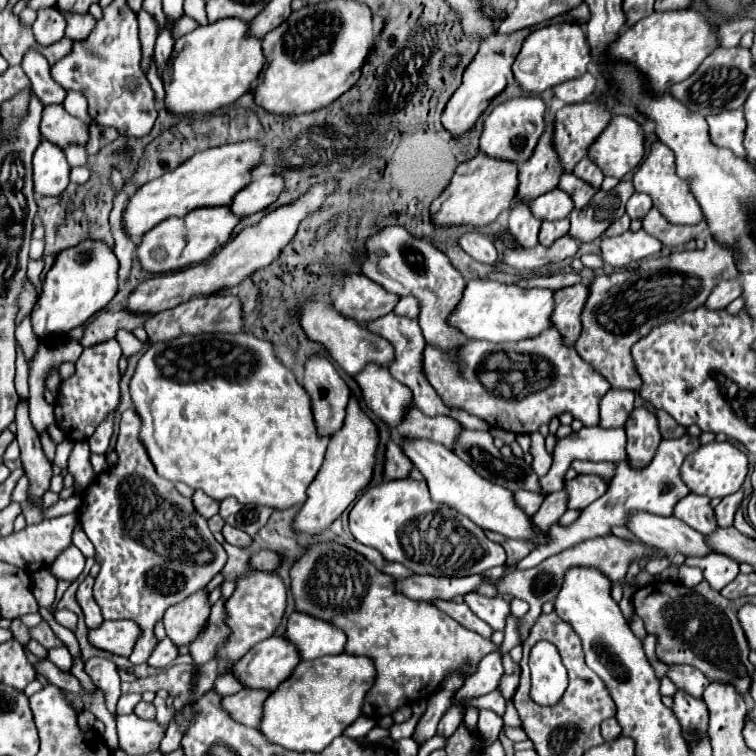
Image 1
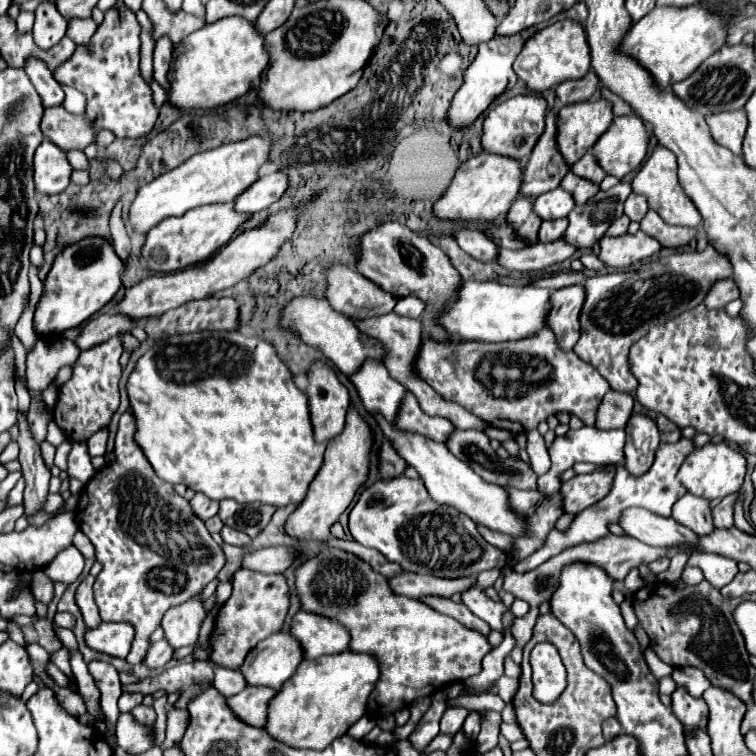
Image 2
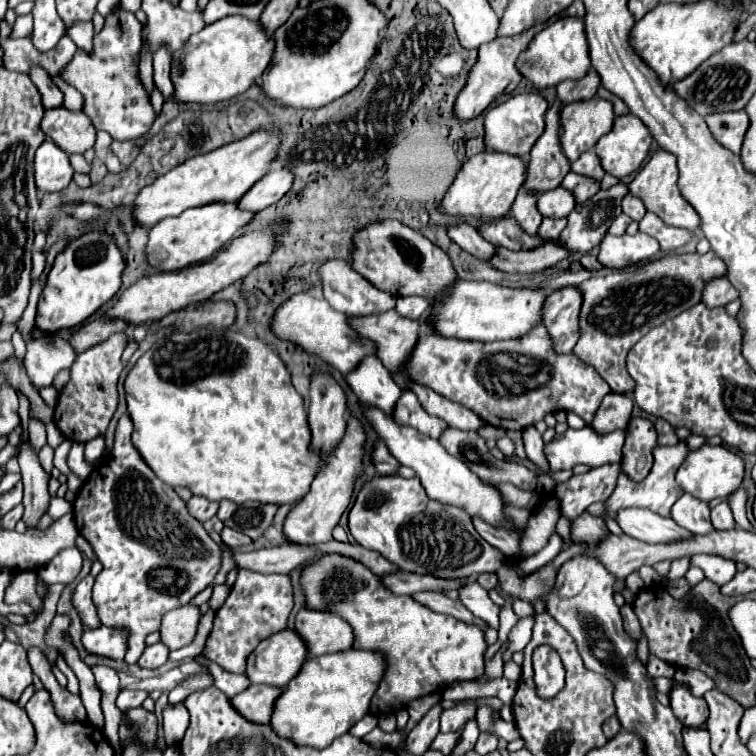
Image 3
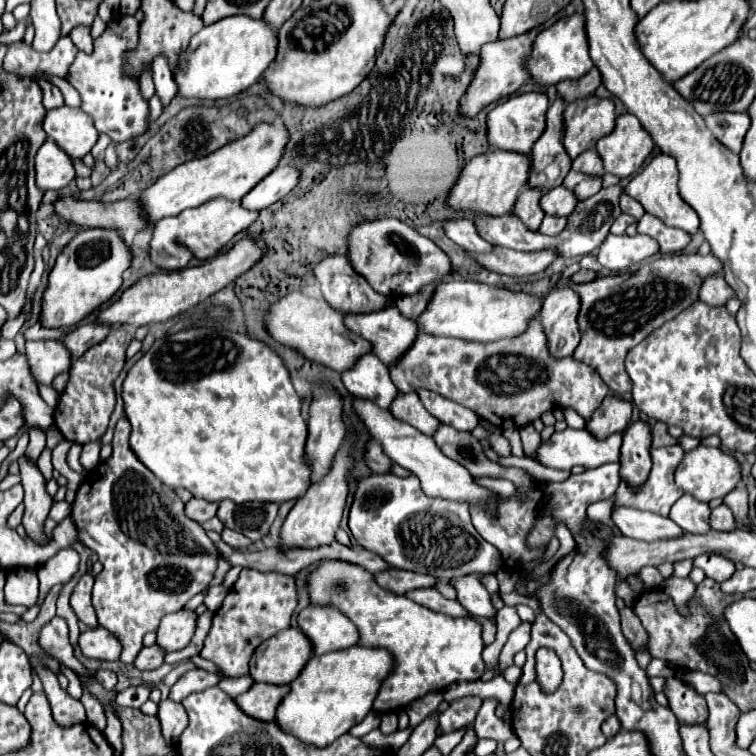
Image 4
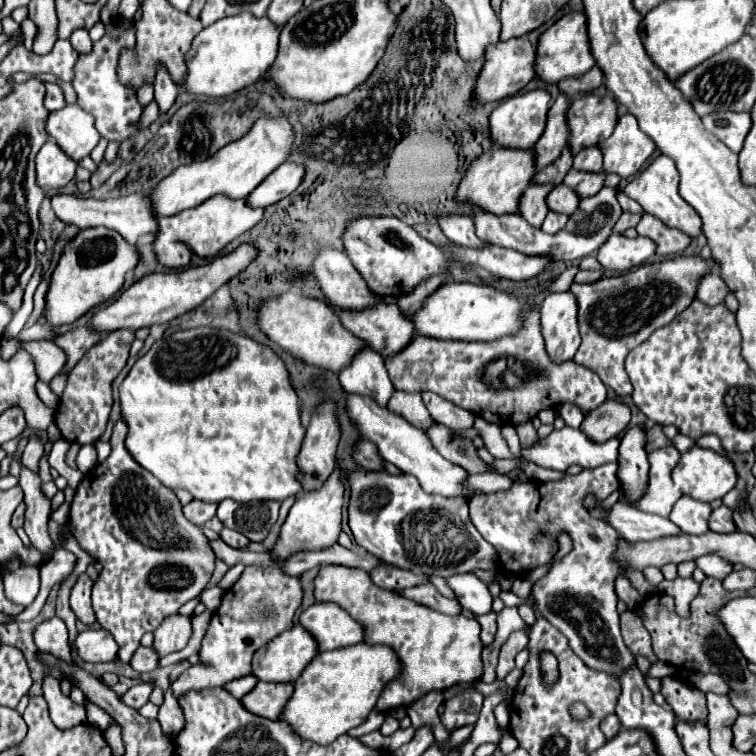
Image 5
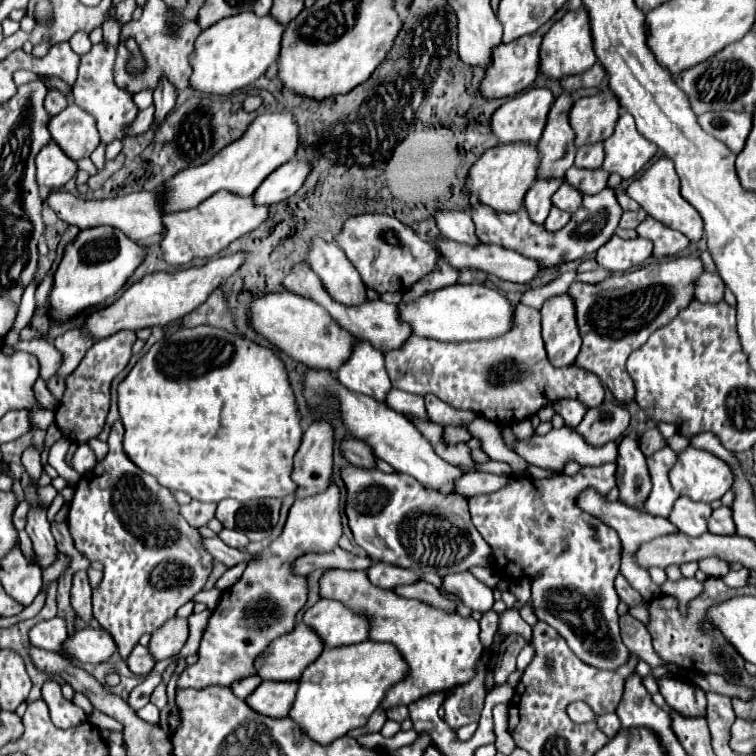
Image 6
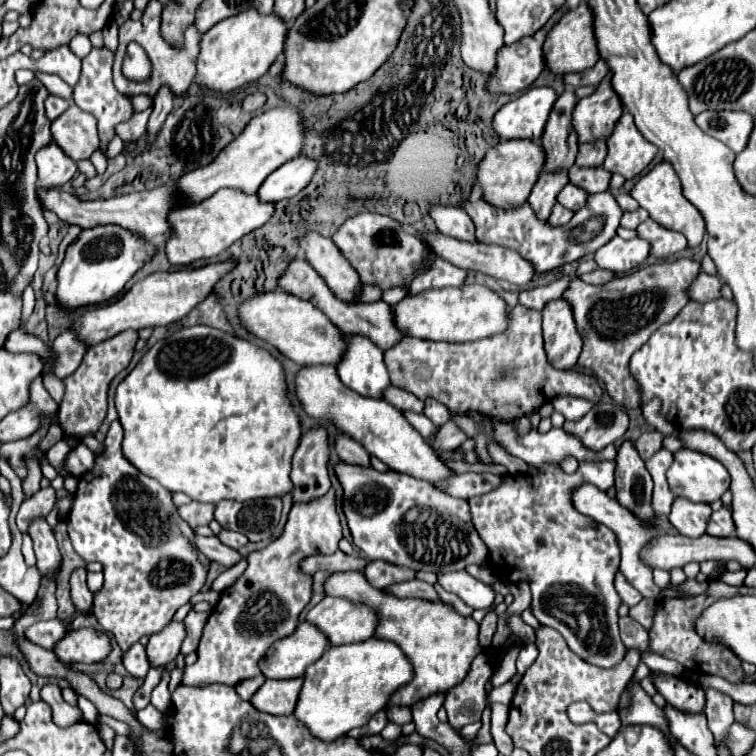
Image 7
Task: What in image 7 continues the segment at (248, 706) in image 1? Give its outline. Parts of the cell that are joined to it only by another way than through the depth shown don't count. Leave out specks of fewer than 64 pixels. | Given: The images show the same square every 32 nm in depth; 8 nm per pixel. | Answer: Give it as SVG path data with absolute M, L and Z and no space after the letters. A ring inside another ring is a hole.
M302 678L296 680L266 680L250 698L250 704L272 716L288 716L294 710Z

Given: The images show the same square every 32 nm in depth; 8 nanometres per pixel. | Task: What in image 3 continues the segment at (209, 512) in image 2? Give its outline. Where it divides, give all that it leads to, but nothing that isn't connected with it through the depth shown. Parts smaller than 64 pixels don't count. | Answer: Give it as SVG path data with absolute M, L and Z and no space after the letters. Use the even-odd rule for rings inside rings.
M192 496L192 498L188 500L188 510L190 510L190 514L192 514L194 518L198 518L200 522L206 522L206 520L210 520L212 516L216 516L216 512L218 512L218 502L212 502L212 500L204 498L204 496Z

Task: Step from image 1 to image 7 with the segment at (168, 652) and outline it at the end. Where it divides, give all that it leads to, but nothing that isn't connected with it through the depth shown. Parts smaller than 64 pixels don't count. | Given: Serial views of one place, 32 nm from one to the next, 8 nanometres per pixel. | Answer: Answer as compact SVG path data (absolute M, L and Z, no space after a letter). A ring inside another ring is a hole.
M134 644L126 654L124 654L124 666L126 670L136 676L136 678L144 678L150 670L148 664L148 656L146 656L146 648L142 644Z

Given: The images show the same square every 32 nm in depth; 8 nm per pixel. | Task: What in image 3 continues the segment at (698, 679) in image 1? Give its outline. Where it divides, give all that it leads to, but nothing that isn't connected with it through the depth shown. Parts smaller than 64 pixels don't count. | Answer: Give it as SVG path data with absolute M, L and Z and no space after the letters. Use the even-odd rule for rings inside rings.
M680 668L680 670L676 670L674 680L678 684L686 684L694 696L702 696L704 692L708 692L710 688L714 688L714 682L704 672L692 670L692 668L686 668L686 670Z

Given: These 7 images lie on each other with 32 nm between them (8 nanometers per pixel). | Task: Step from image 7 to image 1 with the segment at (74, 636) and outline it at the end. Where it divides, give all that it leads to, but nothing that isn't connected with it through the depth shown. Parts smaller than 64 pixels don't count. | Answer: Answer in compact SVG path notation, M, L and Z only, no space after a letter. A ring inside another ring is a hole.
M106 620L102 622L102 626L88 632L90 644L126 658L132 654L138 638L140 626L134 620Z

